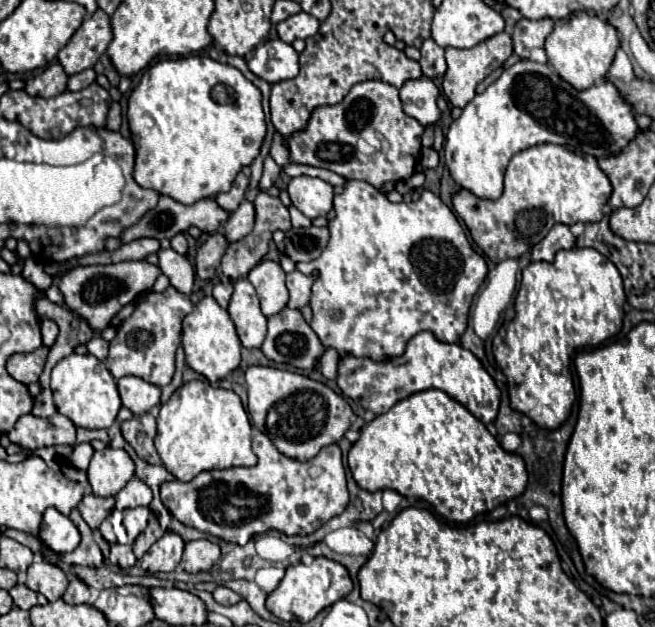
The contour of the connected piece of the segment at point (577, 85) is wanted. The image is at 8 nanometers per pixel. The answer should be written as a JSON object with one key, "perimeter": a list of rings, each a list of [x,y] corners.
{"perimeter":[[[584,11],[574,13],[564,21],[556,21],[556,27],[546,37],[546,45],[544,45],[548,63],[554,67],[554,71],[574,89],[580,91],[592,87],[600,77],[606,77],[618,47],[620,47],[620,39],[616,29],[610,23],[598,19],[596,15]]]}

